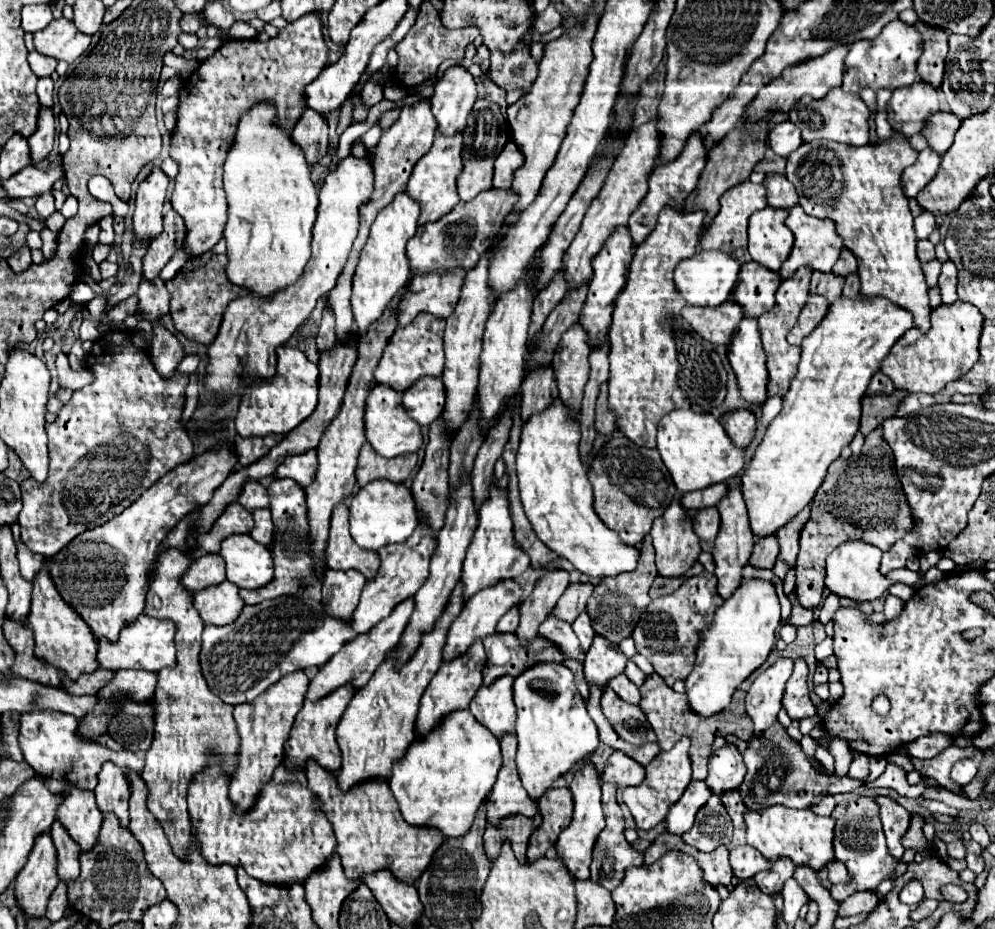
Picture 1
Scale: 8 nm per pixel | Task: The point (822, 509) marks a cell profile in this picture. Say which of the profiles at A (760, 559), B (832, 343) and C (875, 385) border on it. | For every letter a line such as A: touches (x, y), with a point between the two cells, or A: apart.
A: apart
B: touches (823, 480)
C: apart

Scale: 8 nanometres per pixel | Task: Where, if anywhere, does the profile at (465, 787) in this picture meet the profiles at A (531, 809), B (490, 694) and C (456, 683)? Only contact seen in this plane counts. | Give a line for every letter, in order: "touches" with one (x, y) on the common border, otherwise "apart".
A: touches (498, 770)
B: touches (482, 724)
C: touches (441, 719)

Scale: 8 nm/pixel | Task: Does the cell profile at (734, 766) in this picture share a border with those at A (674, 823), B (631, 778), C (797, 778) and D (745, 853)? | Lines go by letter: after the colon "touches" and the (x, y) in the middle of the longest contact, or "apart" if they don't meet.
A: touches (709, 786)
B: apart
C: touches (745, 773)
D: apart

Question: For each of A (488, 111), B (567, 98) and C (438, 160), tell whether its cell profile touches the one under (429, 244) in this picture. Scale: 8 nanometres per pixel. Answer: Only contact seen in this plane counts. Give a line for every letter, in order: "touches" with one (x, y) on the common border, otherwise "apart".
A: touches (476, 196)
B: touches (511, 209)
C: touches (440, 216)

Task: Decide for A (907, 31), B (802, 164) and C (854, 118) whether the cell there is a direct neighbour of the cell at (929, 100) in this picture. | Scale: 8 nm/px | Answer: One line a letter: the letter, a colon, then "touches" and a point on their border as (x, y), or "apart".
A: touches (906, 84)
B: touches (901, 132)
C: apart

